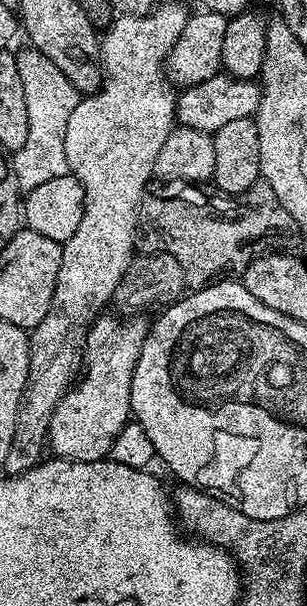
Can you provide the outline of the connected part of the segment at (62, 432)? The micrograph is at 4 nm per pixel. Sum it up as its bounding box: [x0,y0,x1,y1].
[47,317,148,461]

